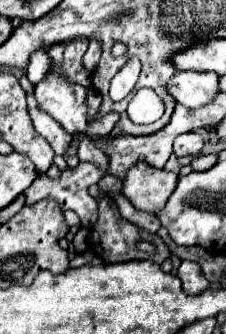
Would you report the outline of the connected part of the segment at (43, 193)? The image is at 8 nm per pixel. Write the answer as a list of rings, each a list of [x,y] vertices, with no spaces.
[[[83,161],[75,169],[63,171],[59,179],[47,179],[41,175],[33,181],[33,187],[25,191],[27,205],[33,205],[41,199],[53,199],[61,209],[75,211],[83,227],[91,227],[97,219],[97,201],[89,201],[89,187],[101,177],[101,169]]]

